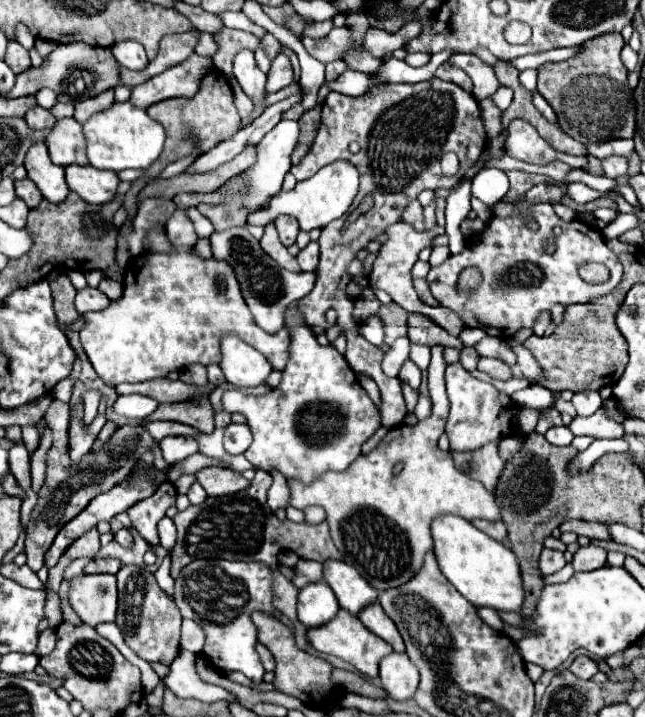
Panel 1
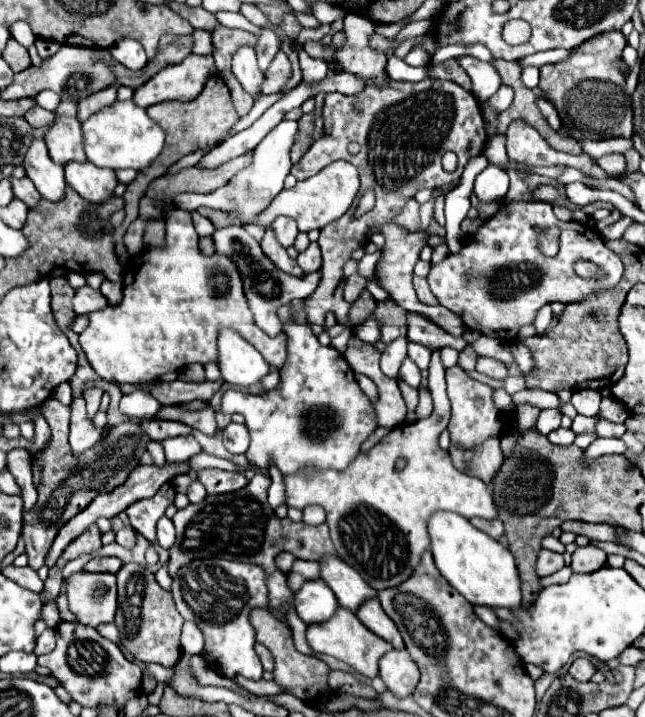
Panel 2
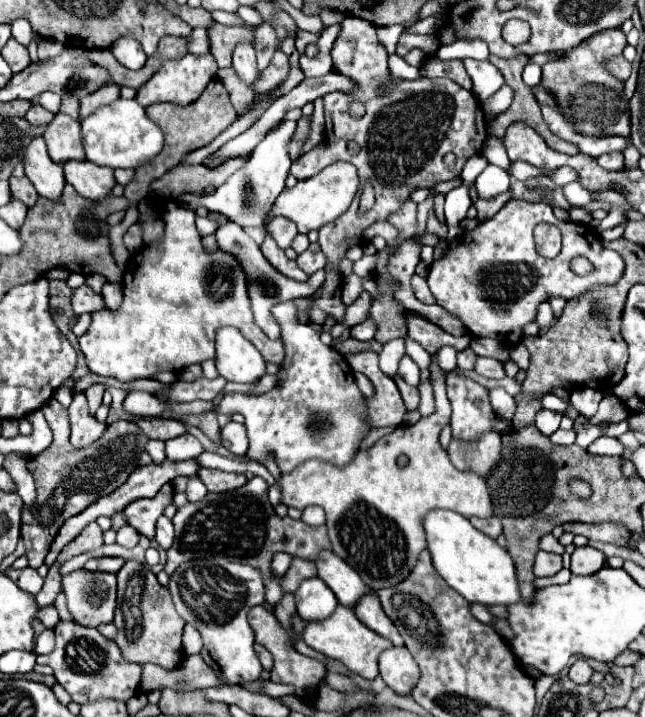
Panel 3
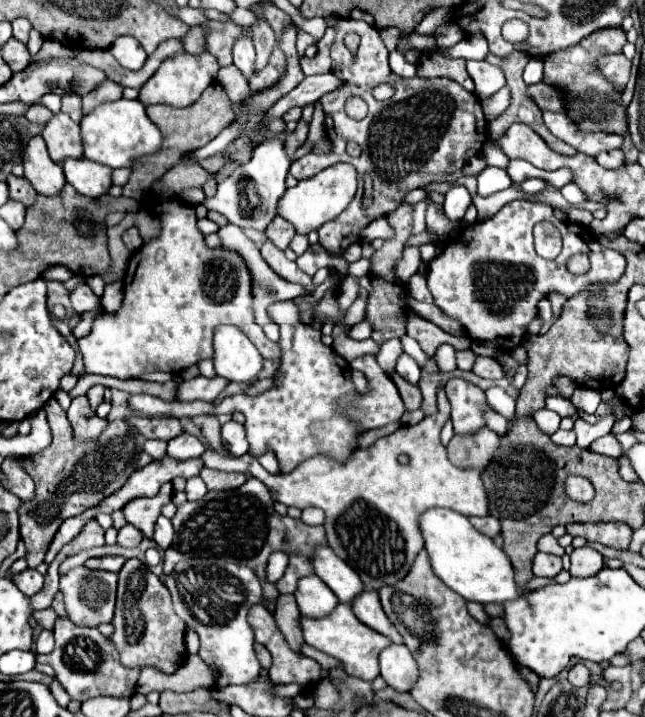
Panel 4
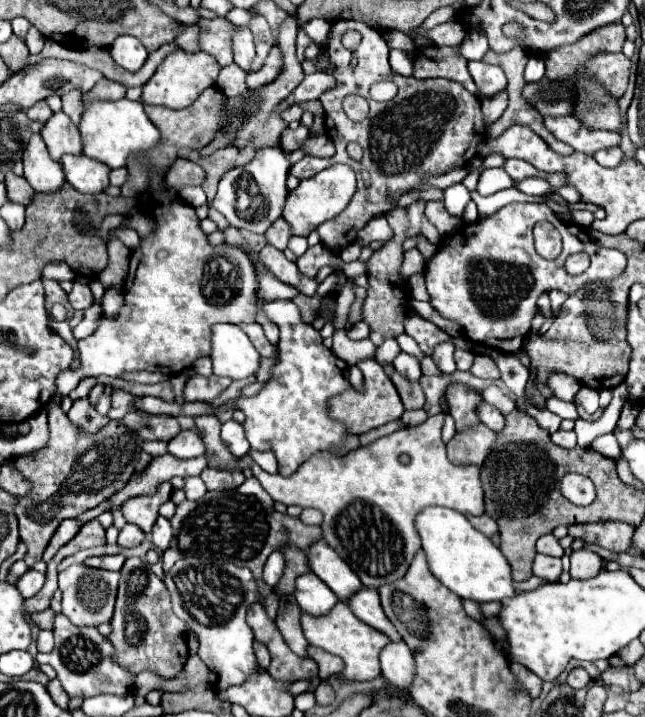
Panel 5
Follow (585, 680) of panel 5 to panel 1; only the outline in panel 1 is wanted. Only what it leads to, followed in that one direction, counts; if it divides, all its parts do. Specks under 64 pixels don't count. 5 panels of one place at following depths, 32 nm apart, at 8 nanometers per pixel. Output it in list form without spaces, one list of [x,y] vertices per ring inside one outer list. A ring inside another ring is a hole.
[[[578,656],[578,658],[572,662],[570,670],[572,670],[576,676],[588,680],[588,678],[592,678],[592,676],[598,672],[598,662],[596,662],[594,658],[590,658],[590,656]]]

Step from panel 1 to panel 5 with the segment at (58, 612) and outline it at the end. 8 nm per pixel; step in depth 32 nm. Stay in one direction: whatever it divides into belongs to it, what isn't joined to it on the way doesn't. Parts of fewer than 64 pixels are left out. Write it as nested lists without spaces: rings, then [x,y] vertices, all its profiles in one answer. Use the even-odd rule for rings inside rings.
[[[46,608],[46,610],[42,610],[42,612],[32,614],[30,618],[32,618],[32,622],[34,622],[36,626],[40,626],[42,630],[52,630],[52,626],[54,626],[54,618],[56,618],[56,612],[52,612],[52,608]]]

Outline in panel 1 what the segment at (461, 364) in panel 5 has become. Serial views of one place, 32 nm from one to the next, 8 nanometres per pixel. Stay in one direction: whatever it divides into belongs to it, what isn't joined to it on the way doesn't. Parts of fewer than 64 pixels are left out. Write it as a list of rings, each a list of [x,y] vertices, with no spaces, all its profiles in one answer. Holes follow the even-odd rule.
[[[464,346],[462,348],[462,354],[460,354],[460,364],[468,370],[468,372],[472,372],[472,370],[476,370],[476,366],[478,366],[478,352],[476,352],[476,348],[472,348],[472,346]]]

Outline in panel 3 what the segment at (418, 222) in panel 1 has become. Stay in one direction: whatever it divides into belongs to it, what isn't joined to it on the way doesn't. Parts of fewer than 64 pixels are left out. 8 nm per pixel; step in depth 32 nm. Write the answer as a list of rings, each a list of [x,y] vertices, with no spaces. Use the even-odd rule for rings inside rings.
[[[406,200],[402,210],[396,212],[396,216],[392,216],[392,224],[396,228],[400,228],[402,236],[414,236],[416,234],[416,202],[412,200]]]

